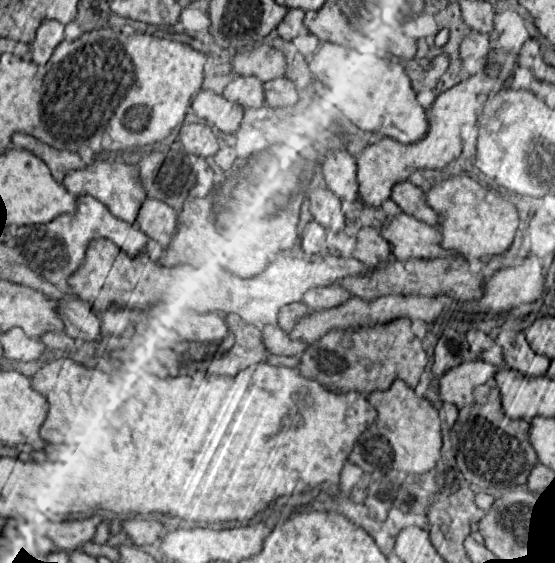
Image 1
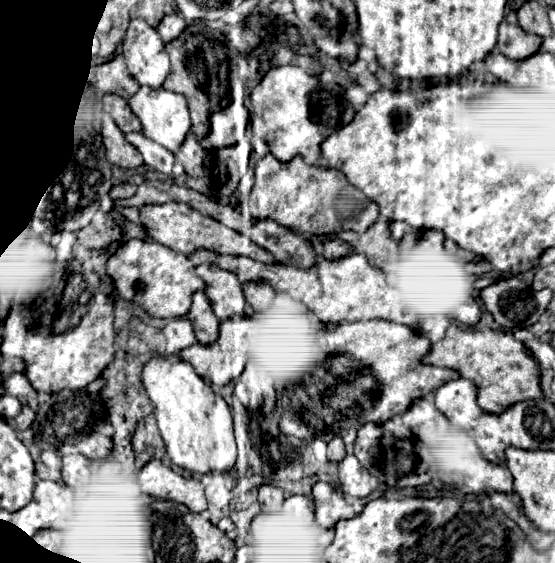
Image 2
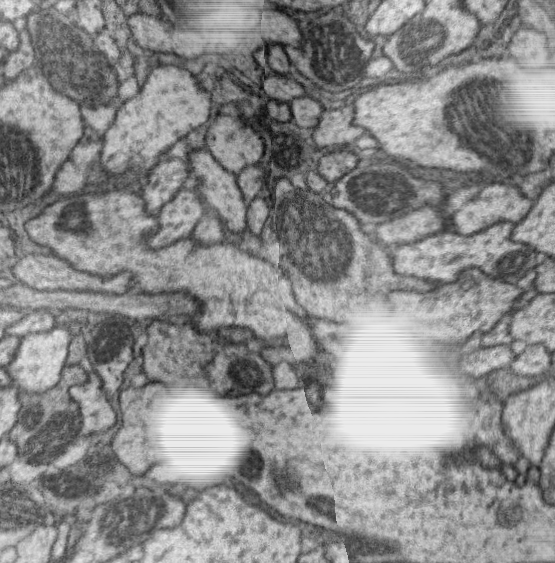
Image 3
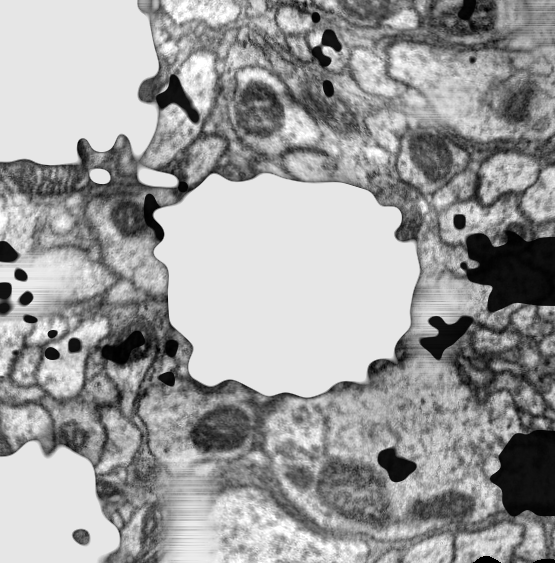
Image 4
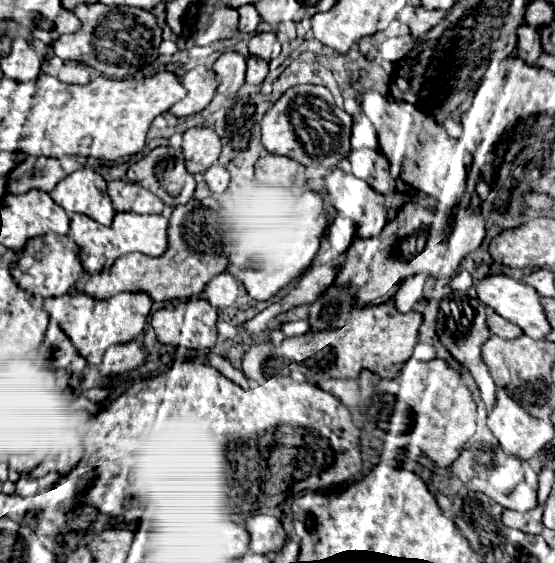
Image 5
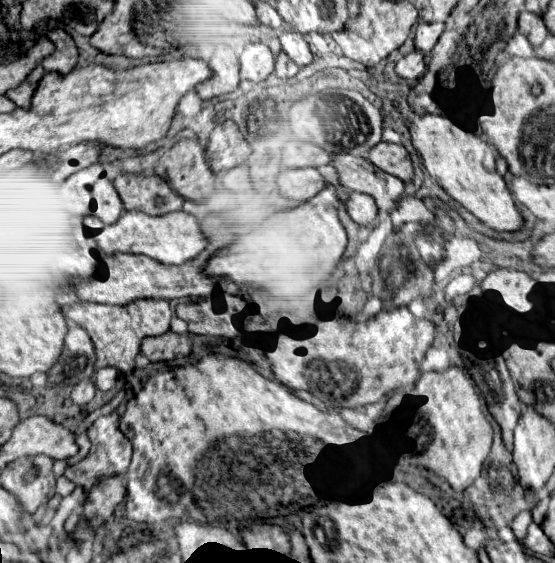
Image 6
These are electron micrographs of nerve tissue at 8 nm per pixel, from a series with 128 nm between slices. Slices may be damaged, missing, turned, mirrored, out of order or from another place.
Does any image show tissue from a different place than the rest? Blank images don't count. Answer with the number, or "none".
none

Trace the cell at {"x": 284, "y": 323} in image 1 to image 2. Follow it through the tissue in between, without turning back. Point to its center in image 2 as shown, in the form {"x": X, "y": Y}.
{"x": 334, "y": 247}

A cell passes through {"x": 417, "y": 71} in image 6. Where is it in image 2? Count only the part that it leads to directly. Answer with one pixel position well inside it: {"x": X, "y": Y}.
{"x": 99, "y": 445}

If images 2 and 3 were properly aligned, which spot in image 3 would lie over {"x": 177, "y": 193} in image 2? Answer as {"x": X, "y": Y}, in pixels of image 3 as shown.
{"x": 66, "y": 305}

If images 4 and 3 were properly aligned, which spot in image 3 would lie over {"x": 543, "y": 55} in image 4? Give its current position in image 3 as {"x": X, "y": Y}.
{"x": 503, "y": 73}

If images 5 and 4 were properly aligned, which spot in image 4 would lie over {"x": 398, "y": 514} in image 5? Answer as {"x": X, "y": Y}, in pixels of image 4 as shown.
{"x": 245, "y": 534}

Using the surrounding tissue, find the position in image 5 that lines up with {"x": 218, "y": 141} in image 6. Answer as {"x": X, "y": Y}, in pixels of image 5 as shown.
{"x": 191, "y": 152}

